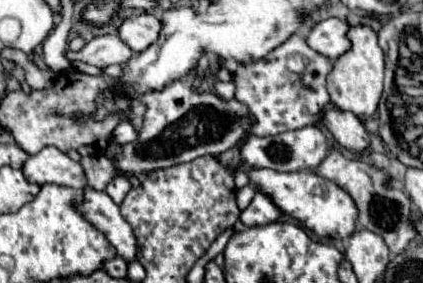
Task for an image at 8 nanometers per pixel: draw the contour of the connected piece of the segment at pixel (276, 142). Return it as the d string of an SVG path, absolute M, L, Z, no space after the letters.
M308 125L296 131L286 131L274 137L246 137L240 143L242 159L254 169L274 169L274 171L312 171L318 169L324 157L330 153L330 145L326 133L316 127Z

